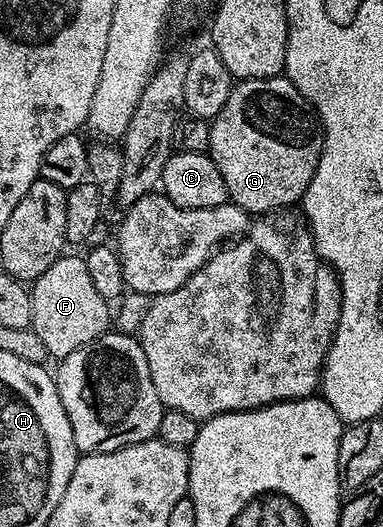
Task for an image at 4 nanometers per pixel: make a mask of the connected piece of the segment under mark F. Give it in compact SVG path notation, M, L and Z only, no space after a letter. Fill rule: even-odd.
M82 255L60 256L45 274L33 281L29 291L33 306L30 328L41 342L45 342L48 357L62 358L73 354L73 350L81 350L81 346L101 338L112 327L112 305L93 287L89 266L85 266Z

